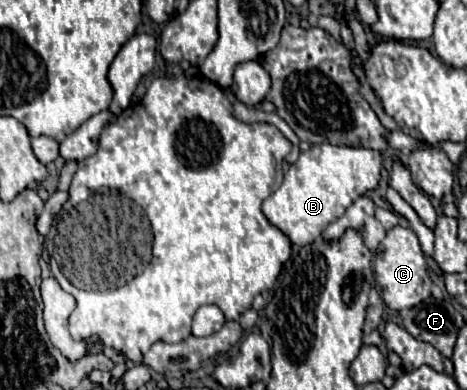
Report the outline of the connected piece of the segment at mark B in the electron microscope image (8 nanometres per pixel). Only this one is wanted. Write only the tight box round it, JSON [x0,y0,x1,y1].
[263,144,383,246]

